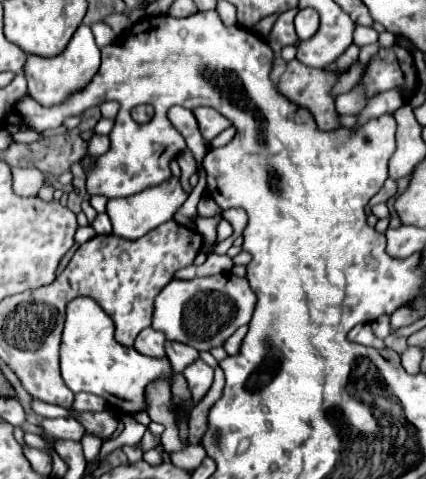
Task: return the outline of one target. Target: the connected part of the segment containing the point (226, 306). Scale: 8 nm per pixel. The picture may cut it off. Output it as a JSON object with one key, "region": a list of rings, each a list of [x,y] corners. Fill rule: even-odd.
{"region":[[[222,273],[192,281],[172,279],[154,299],[152,329],[164,331],[168,341],[178,341],[198,351],[210,351],[212,347],[222,347],[238,327],[250,323],[254,305],[256,295],[250,291],[246,277]]]}

